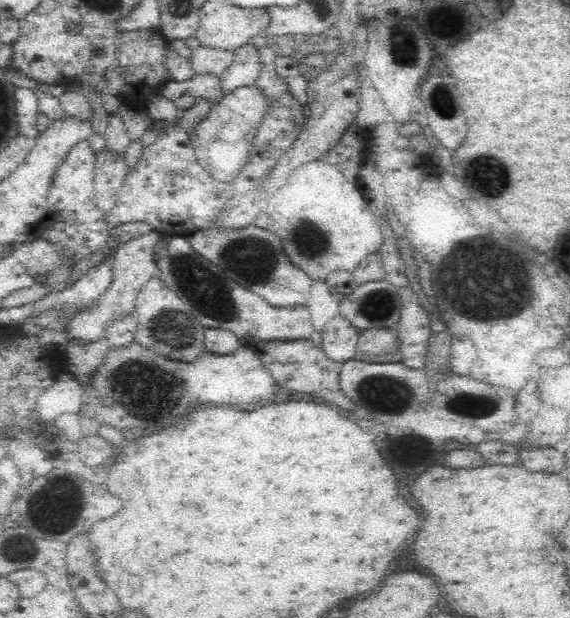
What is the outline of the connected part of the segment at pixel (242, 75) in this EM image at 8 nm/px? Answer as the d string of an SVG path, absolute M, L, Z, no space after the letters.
M256 42L246 43L233 50L233 62L220 74L223 92L233 92L236 88L251 86L261 70Z

